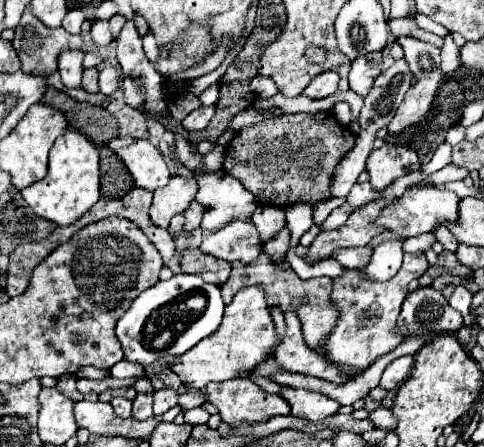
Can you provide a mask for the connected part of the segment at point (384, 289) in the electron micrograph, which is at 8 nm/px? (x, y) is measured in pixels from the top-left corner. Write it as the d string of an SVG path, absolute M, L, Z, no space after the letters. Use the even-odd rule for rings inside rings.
M407 253L399 273L383 283L367 281L355 271L347 271L343 277L333 279L335 289L331 293L331 303L339 311L337 325L331 333L323 339L323 353L311 349L301 333L301 321L297 317L297 305L305 303L307 299L293 299L291 307L285 311L287 323L287 337L275 351L275 361L279 367L291 373L303 373L309 377L325 379L335 385L347 383L355 373L363 373L369 365L373 365L379 357L393 351L401 345L407 337L405 327L397 327L397 319L401 313L401 303L405 299L405 291L411 283L411 275L423 275L427 271L427 259L423 253ZM347 367L347 371L343 371Z

